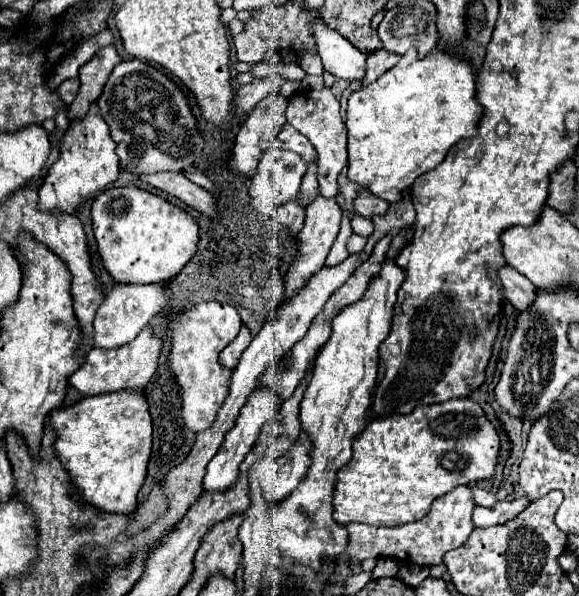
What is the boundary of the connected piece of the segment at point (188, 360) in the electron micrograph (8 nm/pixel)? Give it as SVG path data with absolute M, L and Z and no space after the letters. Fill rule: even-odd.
M218 301L200 303L190 311L178 315L172 323L172 351L168 355L170 369L176 375L176 381L182 391L182 417L186 425L200 433L214 423L214 417L228 395L230 373L218 363L218 353L238 335L242 327L242 319L232 305L224 305Z

